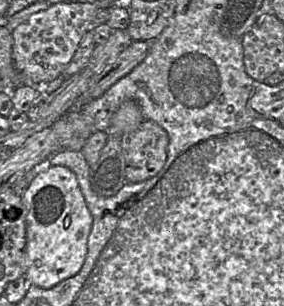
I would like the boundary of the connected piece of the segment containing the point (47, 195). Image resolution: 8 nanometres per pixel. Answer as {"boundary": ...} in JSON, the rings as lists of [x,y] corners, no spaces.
{"boundary":[[[49,162],[29,183],[22,199],[26,207],[26,278],[32,285],[52,288],[80,271],[88,252],[92,214],[74,172]]]}

